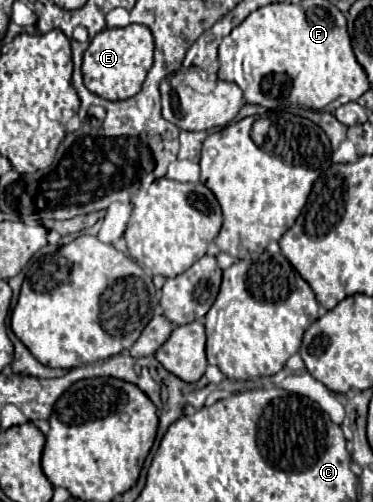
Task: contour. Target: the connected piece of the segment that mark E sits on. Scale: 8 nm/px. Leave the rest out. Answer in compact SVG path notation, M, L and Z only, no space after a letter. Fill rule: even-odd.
M127 25L123 29L103 29L83 53L85 87L107 101L125 101L141 91L147 71L153 63L153 35L145 25Z

